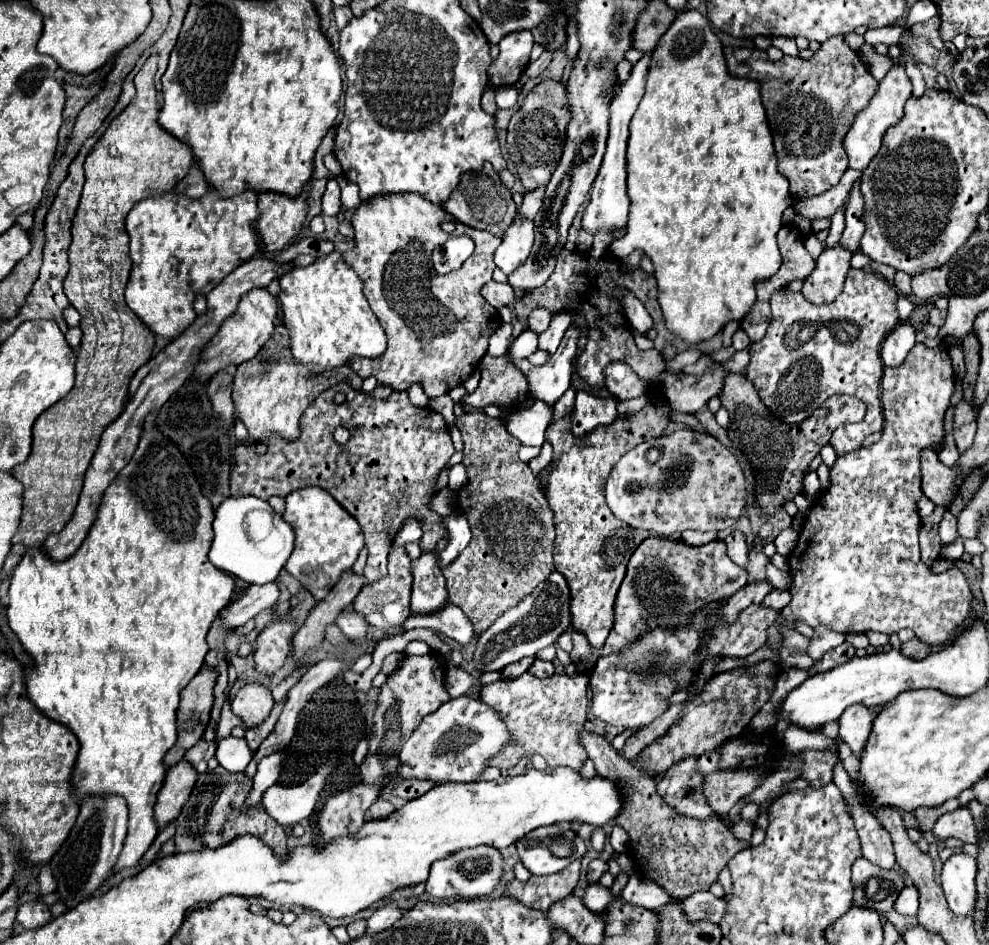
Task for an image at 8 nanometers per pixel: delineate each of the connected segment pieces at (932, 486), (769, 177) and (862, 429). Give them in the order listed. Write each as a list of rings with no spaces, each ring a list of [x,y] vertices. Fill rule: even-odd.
[[[923,452],[921,456],[921,476],[923,476],[923,482],[921,482],[921,488],[923,488],[923,494],[935,504],[935,506],[949,506],[951,500],[953,500],[953,492],[955,492],[955,468],[949,468],[945,466],[939,458],[937,458],[937,452]]]
[[[683,10],[677,14],[669,30],[661,36],[657,48],[653,50],[653,62],[649,66],[647,74],[647,86],[645,96],[641,98],[641,104],[631,120],[629,126],[629,146],[627,146],[627,192],[631,198],[631,212],[629,212],[629,224],[627,234],[611,244],[611,252],[617,258],[629,256],[631,250],[643,250],[653,266],[655,266],[655,280],[659,286],[659,304],[663,310],[663,318],[667,322],[667,328],[683,338],[685,342],[701,342],[715,336],[727,322],[741,320],[745,312],[753,306],[755,300],[755,282],[765,280],[777,272],[777,266],[781,266],[781,254],[777,248],[777,232],[781,228],[781,216],[787,206],[793,204],[793,198],[789,194],[789,182],[783,174],[777,170],[777,156],[773,148],[771,130],[767,124],[765,106],[761,102],[761,84],[757,80],[737,78],[727,72],[725,56],[723,56],[723,44],[711,30],[711,22],[699,14],[697,10]]]
[[[851,270],[847,274],[843,292],[837,296],[833,304],[825,308],[809,304],[807,300],[803,300],[801,292],[791,292],[789,288],[785,292],[775,292],[771,300],[773,320],[769,324],[769,332],[765,334],[763,340],[751,344],[749,348],[751,360],[749,366],[745,368],[745,378],[755,386],[767,410],[789,426],[805,422],[829,396],[849,394],[859,398],[867,406],[865,418],[859,424],[839,426],[831,438],[831,446],[837,452],[837,456],[843,456],[847,452],[857,452],[869,434],[883,430],[879,384],[885,368],[881,362],[881,344],[887,338],[887,334],[899,324],[895,302],[897,294],[893,286],[889,286],[883,278],[867,270]]]

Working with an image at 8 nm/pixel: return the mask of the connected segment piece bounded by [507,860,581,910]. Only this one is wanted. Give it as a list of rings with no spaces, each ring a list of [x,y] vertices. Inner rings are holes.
[[[573,860],[563,872],[551,876],[531,876],[527,882],[509,882],[507,896],[517,898],[529,908],[547,910],[553,902],[569,896],[581,876],[581,860]]]

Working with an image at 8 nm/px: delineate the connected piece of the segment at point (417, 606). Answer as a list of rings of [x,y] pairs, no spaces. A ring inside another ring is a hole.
[[[433,552],[421,554],[413,560],[413,594],[411,594],[411,612],[413,614],[435,614],[445,608],[447,588],[441,568]]]

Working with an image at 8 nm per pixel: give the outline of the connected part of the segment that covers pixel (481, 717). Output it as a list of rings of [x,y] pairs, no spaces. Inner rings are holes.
[[[451,698],[441,704],[433,714],[427,714],[417,726],[413,736],[403,744],[399,752],[399,768],[395,778],[431,778],[437,784],[443,782],[473,782],[487,766],[487,760],[495,756],[509,740],[509,730],[503,720],[477,698]]]

